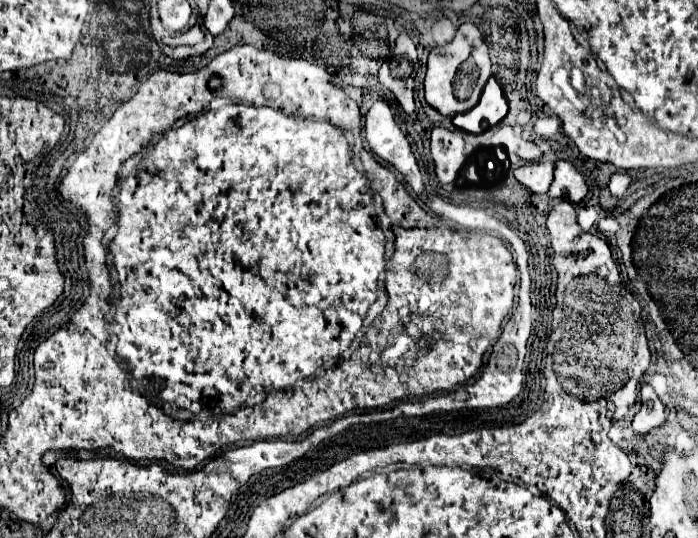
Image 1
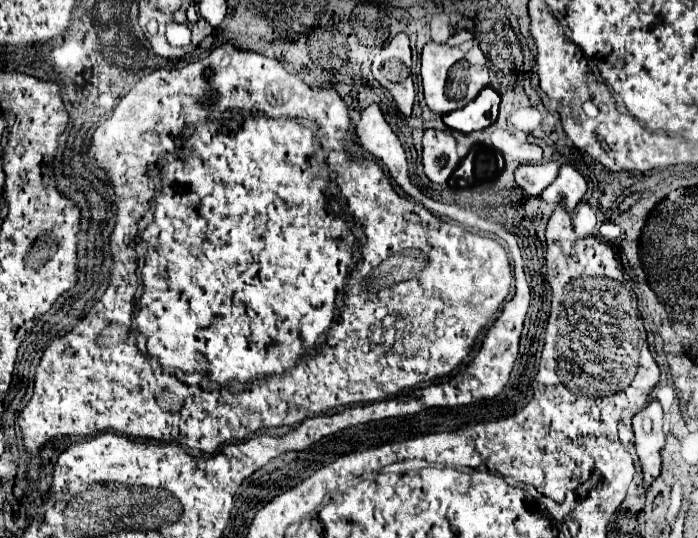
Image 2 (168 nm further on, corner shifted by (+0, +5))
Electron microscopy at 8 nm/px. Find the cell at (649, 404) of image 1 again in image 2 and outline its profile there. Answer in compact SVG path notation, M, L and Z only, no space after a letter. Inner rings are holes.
M650 400L644 410L640 410L634 420L636 434L636 454L642 466L642 486L648 490L650 484L660 476L662 458L660 450L664 448L664 414L658 400Z

